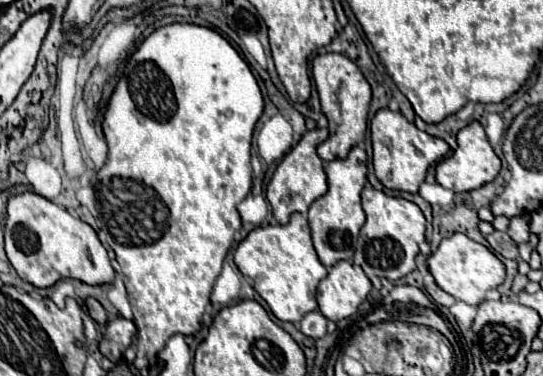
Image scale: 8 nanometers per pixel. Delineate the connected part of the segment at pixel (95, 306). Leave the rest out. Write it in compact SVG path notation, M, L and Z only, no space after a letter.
M87 299L87 309L89 309L89 315L99 323L99 325L105 325L107 323L107 313L105 309L101 307L101 303L97 299Z

